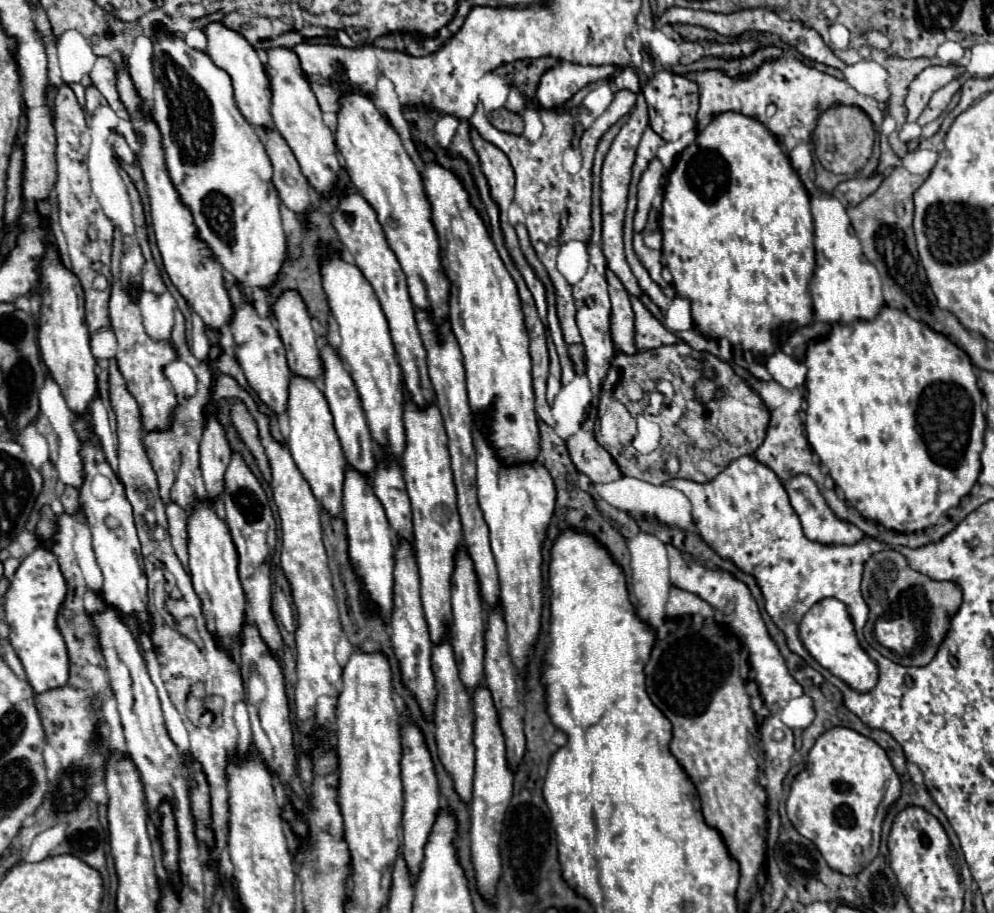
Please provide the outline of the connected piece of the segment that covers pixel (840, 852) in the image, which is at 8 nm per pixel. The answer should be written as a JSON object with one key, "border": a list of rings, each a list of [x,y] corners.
{"border":[[[833,727],[815,741],[809,763],[795,777],[787,817],[803,837],[817,845],[829,867],[843,875],[857,875],[877,857],[883,819],[899,795],[901,781],[887,753],[853,729]]]}

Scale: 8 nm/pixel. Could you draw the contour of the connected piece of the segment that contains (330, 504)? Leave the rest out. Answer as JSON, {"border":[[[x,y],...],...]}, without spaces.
{"border":[[[293,377],[291,385],[289,385],[287,413],[289,413],[289,421],[291,421],[291,435],[289,435],[287,447],[293,455],[293,461],[299,467],[299,471],[303,473],[305,481],[309,483],[315,499],[321,503],[321,507],[331,517],[339,517],[341,507],[343,507],[343,483],[345,483],[347,463],[345,463],[337,433],[333,429],[333,417],[331,417],[323,391],[309,379]]]}

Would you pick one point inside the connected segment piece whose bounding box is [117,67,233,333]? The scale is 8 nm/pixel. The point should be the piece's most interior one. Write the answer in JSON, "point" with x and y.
{"point":[199,278]}

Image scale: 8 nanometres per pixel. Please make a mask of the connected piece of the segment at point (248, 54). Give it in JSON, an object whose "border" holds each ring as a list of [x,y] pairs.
{"border":[[[211,23],[205,29],[205,35],[207,35],[207,53],[209,53],[209,57],[233,81],[235,101],[237,101],[237,107],[239,107],[241,115],[253,127],[271,129],[273,127],[273,119],[271,119],[271,111],[269,111],[269,107],[271,107],[271,83],[269,83],[269,77],[265,73],[263,63],[257,57],[257,51],[245,41],[243,35],[223,27],[221,23]]]}

